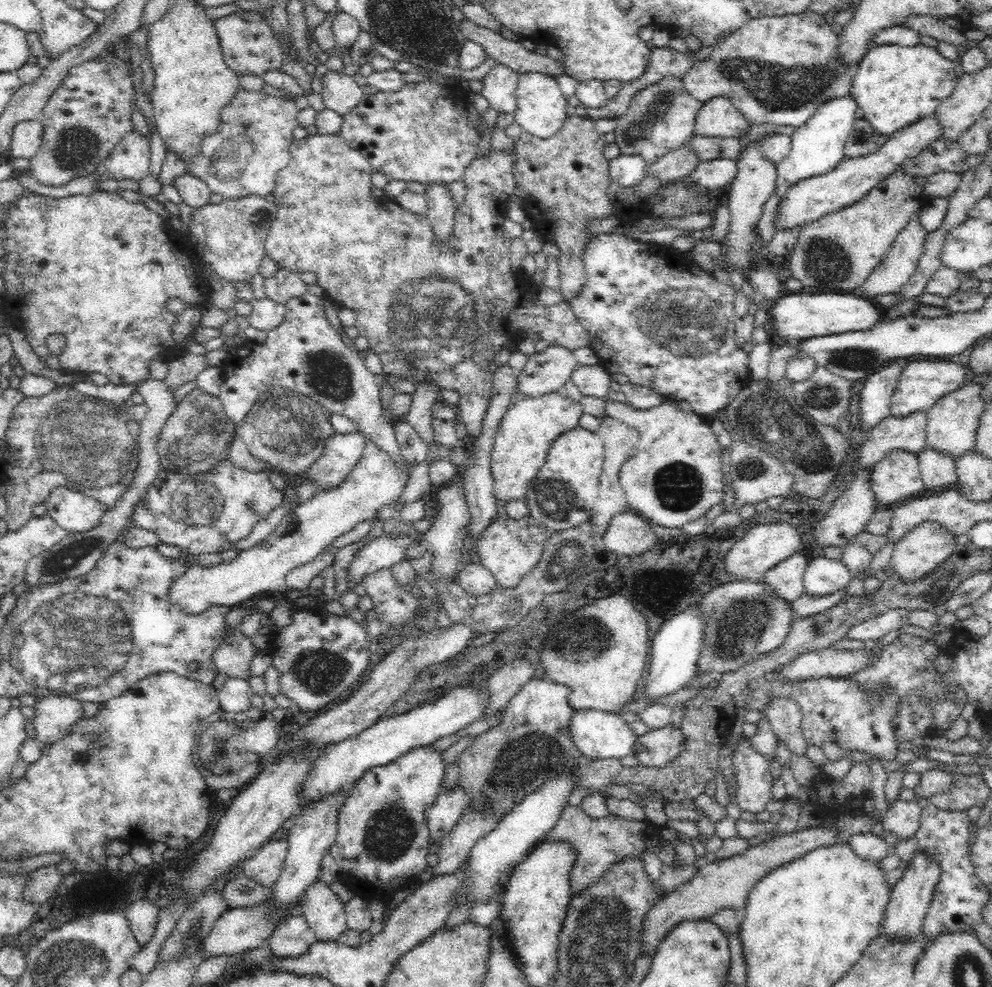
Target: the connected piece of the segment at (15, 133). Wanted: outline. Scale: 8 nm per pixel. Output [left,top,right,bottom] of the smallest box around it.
[7,118,43,158]

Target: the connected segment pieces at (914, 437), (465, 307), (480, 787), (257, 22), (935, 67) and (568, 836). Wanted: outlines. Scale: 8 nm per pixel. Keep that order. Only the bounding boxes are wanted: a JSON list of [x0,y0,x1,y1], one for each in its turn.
[[858,411,927,468],[265,136,589,438],[429,677,624,877],[213,8,299,77],[850,43,959,136],[534,806,662,895]]

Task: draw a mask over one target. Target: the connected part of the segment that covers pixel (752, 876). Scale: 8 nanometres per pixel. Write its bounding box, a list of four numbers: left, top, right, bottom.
[640,828,838,954]

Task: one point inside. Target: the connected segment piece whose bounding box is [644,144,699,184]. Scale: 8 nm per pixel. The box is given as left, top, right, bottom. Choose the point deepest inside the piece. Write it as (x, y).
(678, 163)

